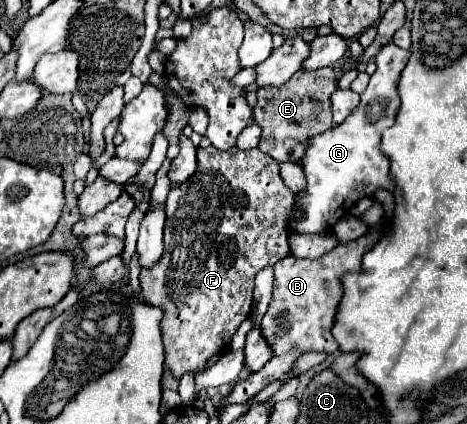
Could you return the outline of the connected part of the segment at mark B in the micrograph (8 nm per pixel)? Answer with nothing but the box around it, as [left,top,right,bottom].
[262,229,382,355]

